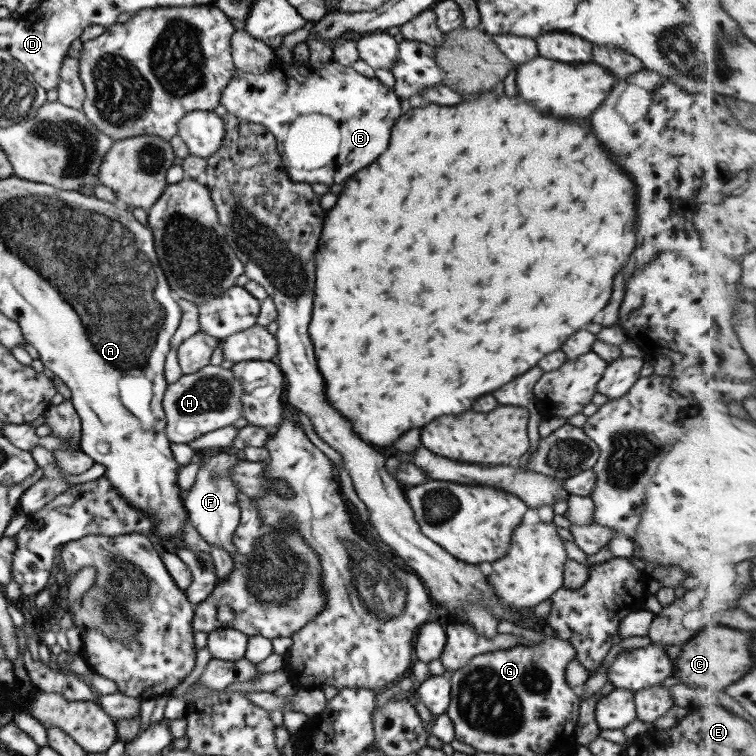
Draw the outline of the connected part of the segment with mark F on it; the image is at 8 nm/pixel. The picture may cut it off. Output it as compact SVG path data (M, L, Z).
M219 449L210 451L200 451L194 456L194 460L199 463L194 483L187 495L182 500L187 520L197 530L197 534L211 546L227 552L229 557L233 556L237 549L231 541L231 536L237 528L240 517L239 506L237 506L237 493L239 490L231 484L229 480L229 469L237 463L239 454L230 449Z

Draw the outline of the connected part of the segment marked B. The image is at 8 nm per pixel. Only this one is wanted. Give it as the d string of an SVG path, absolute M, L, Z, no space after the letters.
M275 60L265 73L253 74L239 71L234 66L229 83L221 89L218 104L223 106L227 113L235 115L240 120L261 124L268 132L273 134L277 142L285 140L289 124L298 116L305 116L305 114L327 116L329 120L333 120L335 128L339 130L337 132L339 134L337 152L331 156L331 162L323 162L321 166L313 168L309 164L309 168L295 168L299 172L295 172L295 176L289 176L289 180L293 180L293 182L343 184L351 174L355 174L361 166L367 166L369 162L373 162L387 148L391 128L401 116L400 100L399 97L395 96L392 88L381 84L378 79L365 78L365 76L355 72L351 66L343 66L333 60L321 63L317 67L308 63L305 65L299 65L297 62L286 64L283 61Z

